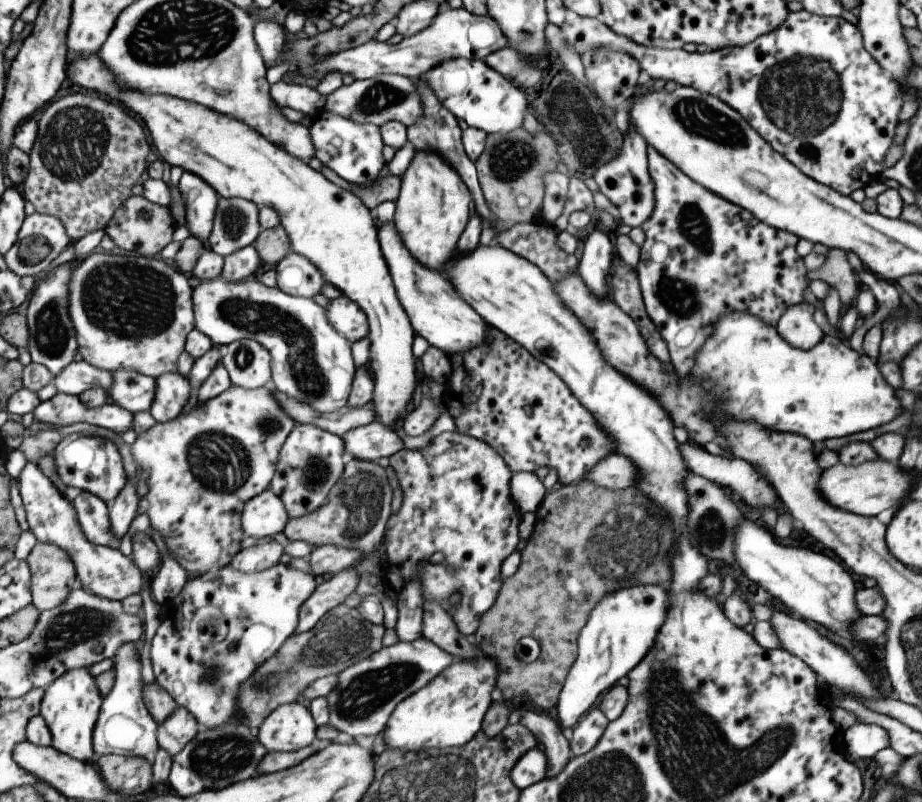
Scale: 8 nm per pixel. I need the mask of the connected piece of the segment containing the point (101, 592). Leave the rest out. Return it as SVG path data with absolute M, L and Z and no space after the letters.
M8 446L4 447L6 457L10 459L13 473L25 511L27 526L37 542L55 544L61 548L73 563L75 578L79 588L93 593L99 598L107 598L117 602L131 594L138 594L141 588L141 573L129 556L121 554L119 549L91 544L84 538L79 524L77 512L72 502L61 494L51 480L45 476L33 462L18 462L17 452Z

